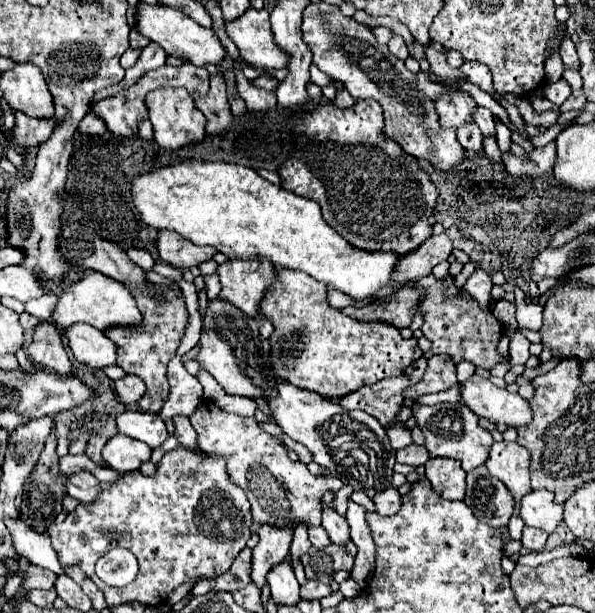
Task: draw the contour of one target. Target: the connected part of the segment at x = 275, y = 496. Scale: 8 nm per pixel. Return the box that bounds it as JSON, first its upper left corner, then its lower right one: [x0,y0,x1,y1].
[190,401,342,527]

